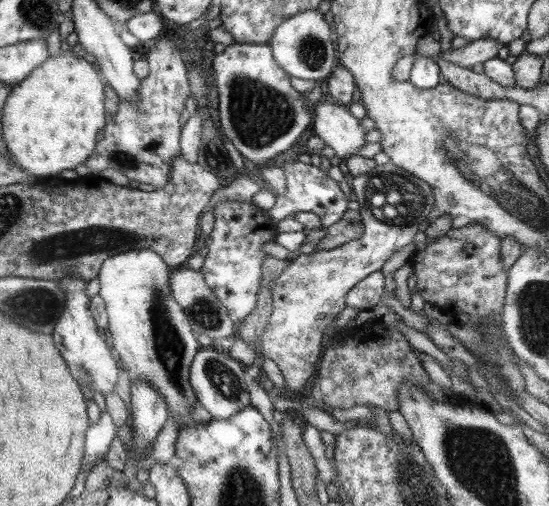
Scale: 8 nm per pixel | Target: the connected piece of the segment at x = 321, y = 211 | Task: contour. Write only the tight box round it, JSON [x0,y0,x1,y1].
[267,160,348,227]

